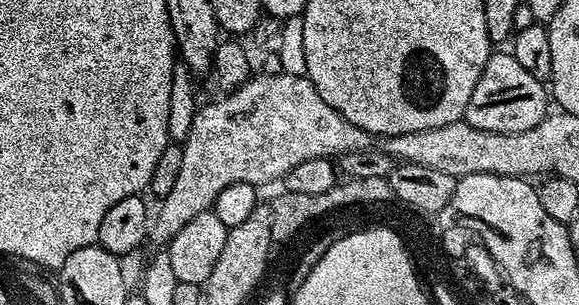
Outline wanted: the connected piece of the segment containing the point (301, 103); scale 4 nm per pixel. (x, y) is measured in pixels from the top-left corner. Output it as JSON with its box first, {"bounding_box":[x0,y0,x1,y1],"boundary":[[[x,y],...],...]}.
{"bounding_box":[147,73,371,244],"boundary":[[[258,73],[232,93],[200,107],[191,132],[181,146],[183,165],[171,192],[160,199],[147,231],[150,239],[168,244],[199,212],[212,210],[215,196],[231,184],[264,187],[264,182],[284,179],[295,164],[316,158],[336,159],[356,150],[368,150],[371,136],[348,122],[319,96],[313,81],[299,74]]]}

